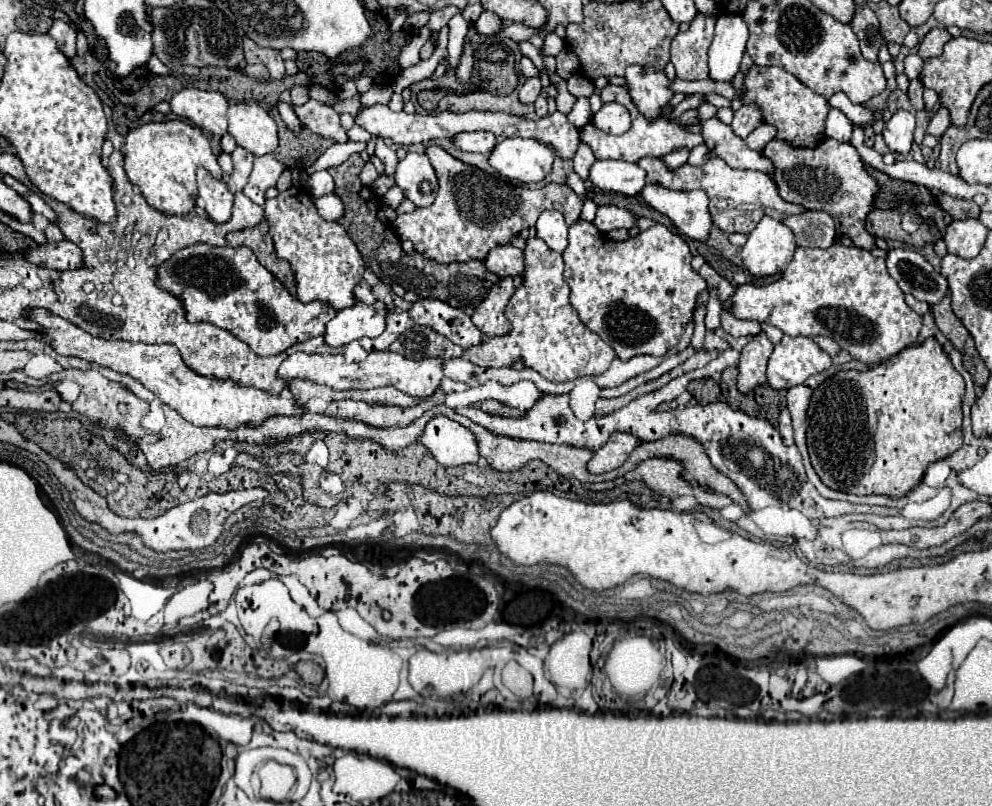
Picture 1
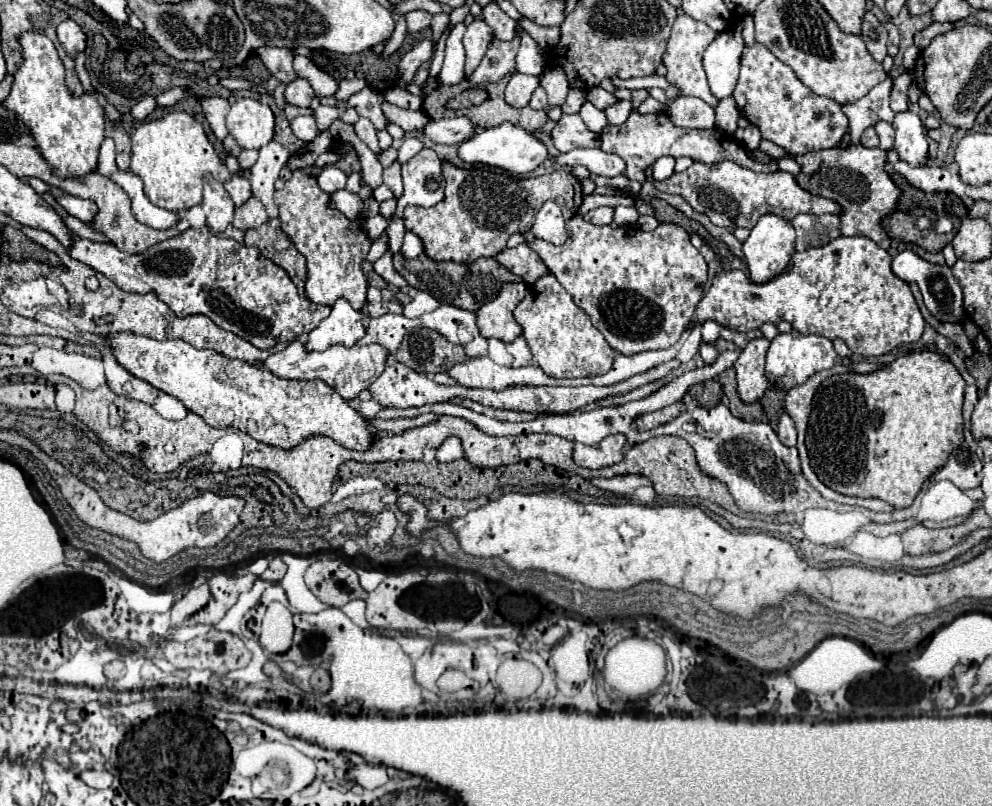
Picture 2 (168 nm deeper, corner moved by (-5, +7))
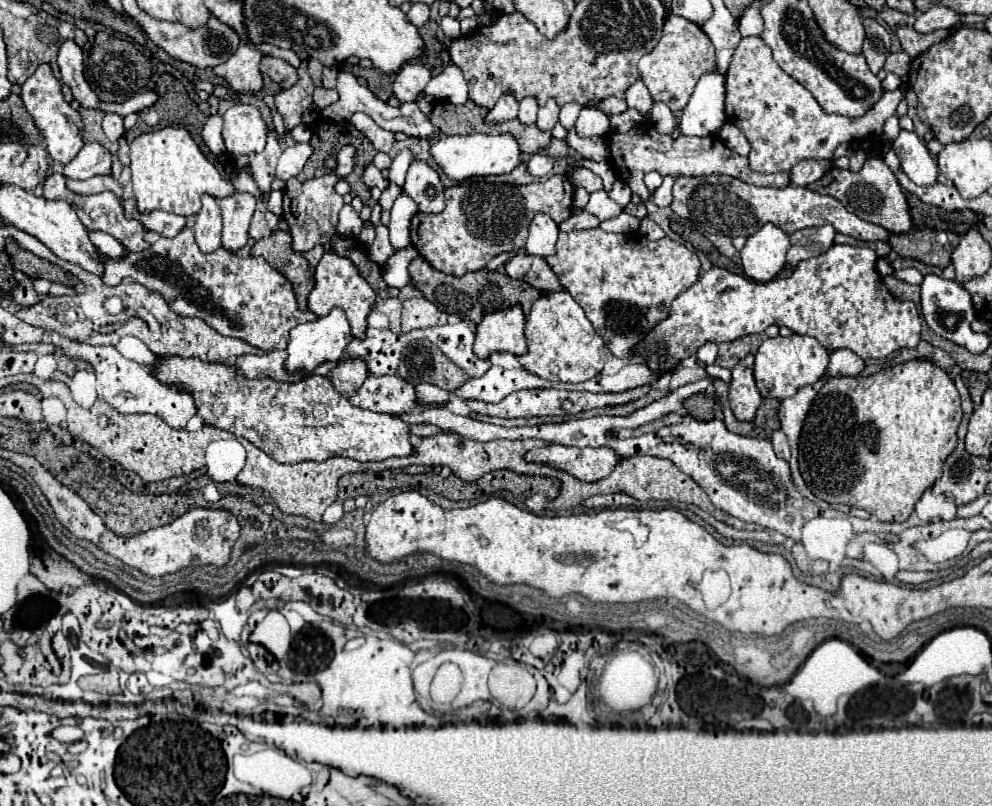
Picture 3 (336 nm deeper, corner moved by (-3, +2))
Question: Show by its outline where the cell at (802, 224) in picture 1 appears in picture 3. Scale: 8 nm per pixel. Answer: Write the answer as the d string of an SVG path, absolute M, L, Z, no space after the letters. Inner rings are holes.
M824 225L824 227L808 227L800 229L790 235L792 249L788 251L788 267L796 267L798 261L810 259L814 255L824 253L832 243L834 243L834 227Z

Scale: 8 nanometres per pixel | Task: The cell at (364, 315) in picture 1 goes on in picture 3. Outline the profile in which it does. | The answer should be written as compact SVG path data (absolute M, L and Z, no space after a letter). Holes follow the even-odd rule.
M334 307L326 317L314 321L314 323L302 323L296 325L290 331L290 341L288 341L288 359L286 359L286 369L290 373L298 371L298 369L306 369L312 371L314 367L318 367L324 361L338 361L346 349L346 345L352 341L352 333L350 333L350 325L346 319L346 313L338 307Z

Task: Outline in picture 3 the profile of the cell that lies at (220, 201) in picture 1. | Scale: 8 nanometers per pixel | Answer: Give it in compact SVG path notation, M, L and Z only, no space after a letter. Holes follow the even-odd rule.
M202 195L202 209L196 215L196 243L202 253L212 253L222 245L222 211L212 195Z

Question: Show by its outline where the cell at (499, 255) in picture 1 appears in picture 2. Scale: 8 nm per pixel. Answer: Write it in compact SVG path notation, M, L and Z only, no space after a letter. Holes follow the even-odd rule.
M520 244L516 248L506 248L502 250L496 260L508 268L510 272L518 274L524 278L526 284L534 284L538 278L542 278L544 274L548 274L546 264L540 260L540 256L528 246L528 244Z

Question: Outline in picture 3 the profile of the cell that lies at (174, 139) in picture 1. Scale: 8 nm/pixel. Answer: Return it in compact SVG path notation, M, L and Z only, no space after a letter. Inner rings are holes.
M164 127L160 131L148 131L138 135L130 143L130 159L134 197L142 213L162 209L188 217L200 211L200 197L204 193L218 199L234 193L232 183L222 179L218 169L204 157L192 135L180 127Z

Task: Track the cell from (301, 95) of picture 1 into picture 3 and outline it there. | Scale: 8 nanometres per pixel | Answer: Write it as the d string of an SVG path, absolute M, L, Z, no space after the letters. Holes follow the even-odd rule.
M306 63L298 67L298 81L290 89L284 89L276 95L276 109L284 117L284 123L288 129L302 123L302 113L312 105L312 91L314 81L310 79L306 71Z

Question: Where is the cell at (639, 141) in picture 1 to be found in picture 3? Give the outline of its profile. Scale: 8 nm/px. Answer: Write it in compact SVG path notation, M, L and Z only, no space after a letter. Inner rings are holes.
M640 125L630 129L628 133L612 133L606 137L608 147L610 147L610 165L614 173L626 181L632 189L632 193L642 197L642 179L648 171L658 171L660 175L730 175L738 177L746 183L752 185L762 185L762 187L786 187L790 185L790 175L788 173L756 173L750 169L746 157L730 151L718 135L708 135L708 137L688 137L680 135L672 139L672 135L662 135L654 129L654 125Z

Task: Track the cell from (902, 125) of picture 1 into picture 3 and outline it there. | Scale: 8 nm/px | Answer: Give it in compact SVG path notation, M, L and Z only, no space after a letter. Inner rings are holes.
M900 131L900 135L892 141L892 149L896 151L902 171L916 185L934 185L938 177L938 167L930 157L926 143L914 131Z

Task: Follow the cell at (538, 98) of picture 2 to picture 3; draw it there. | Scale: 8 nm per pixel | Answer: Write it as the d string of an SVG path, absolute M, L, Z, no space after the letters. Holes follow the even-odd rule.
M524 97L524 99L520 101L518 119L520 119L522 123L526 123L526 125L532 125L532 123L536 123L538 109L540 109L540 105L538 105L538 101L534 101L534 97Z

